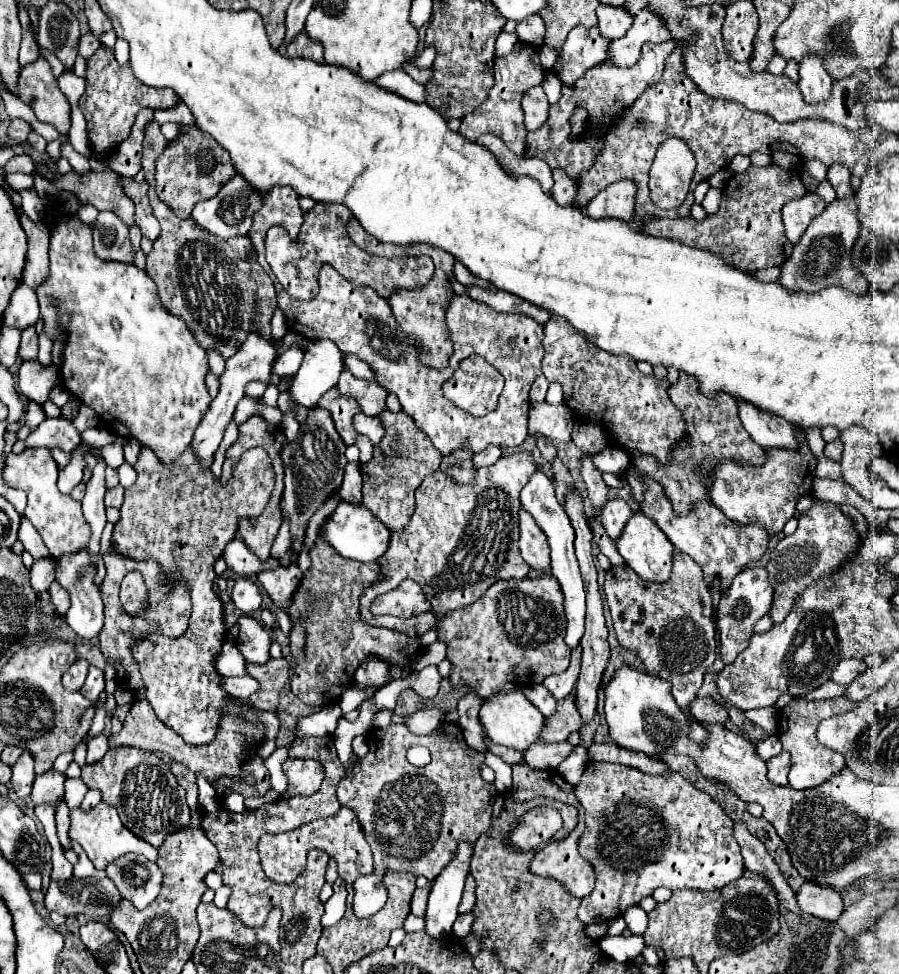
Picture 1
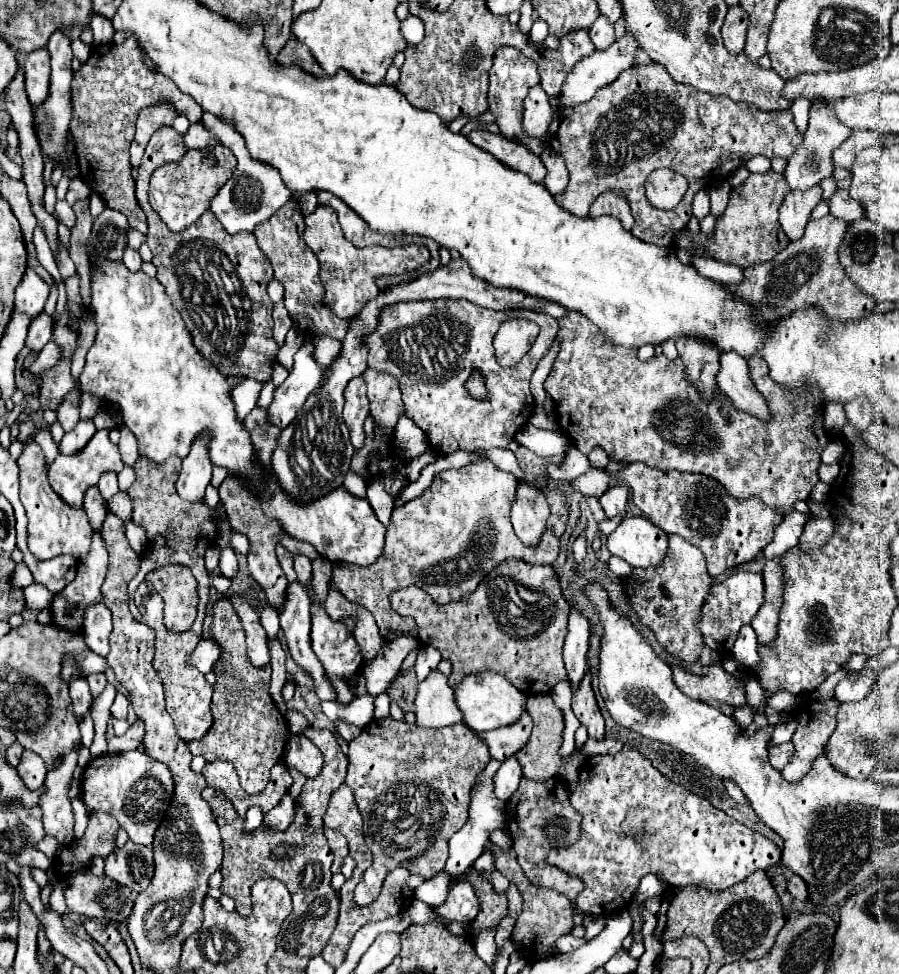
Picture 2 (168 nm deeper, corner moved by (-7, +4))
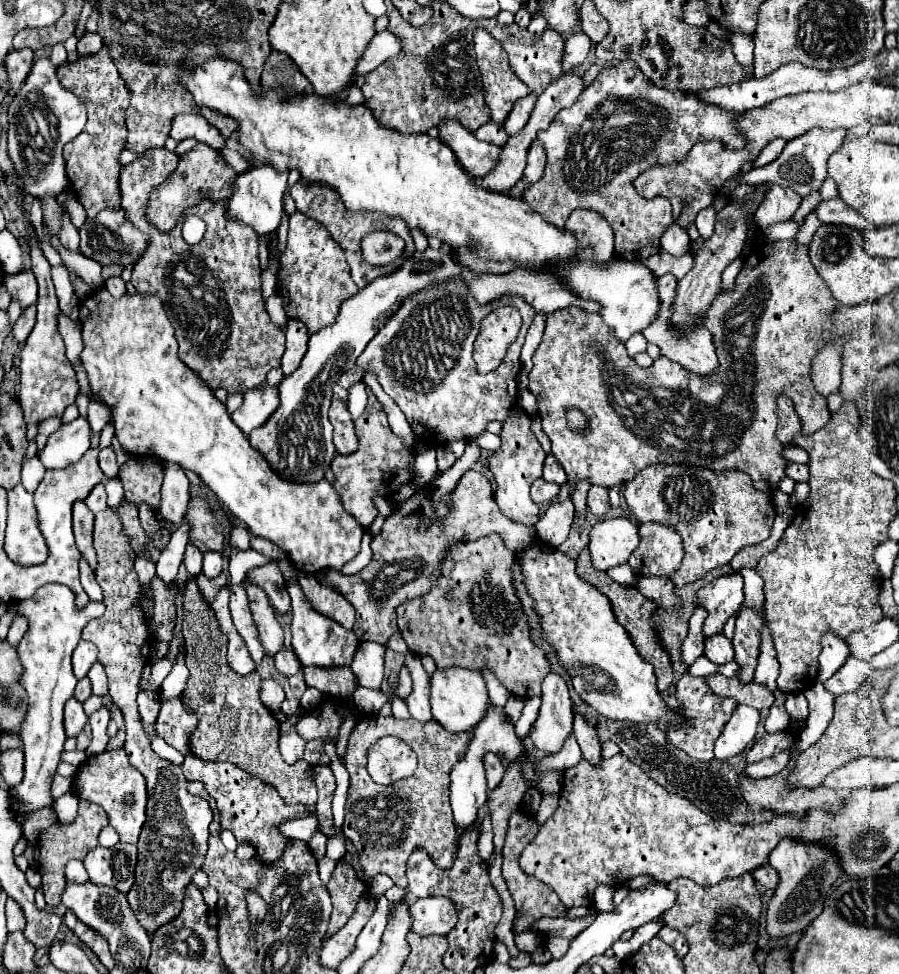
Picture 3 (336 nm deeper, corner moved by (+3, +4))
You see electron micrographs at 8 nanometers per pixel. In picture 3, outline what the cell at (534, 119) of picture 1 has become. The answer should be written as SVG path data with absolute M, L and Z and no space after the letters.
M530 92L526 98L522 98L522 100L518 100L514 104L512 112L508 114L508 118L504 122L504 130L506 130L508 136L514 136L514 134L518 134L524 128L524 124L530 118L530 112L534 108L534 102L536 102L536 94Z

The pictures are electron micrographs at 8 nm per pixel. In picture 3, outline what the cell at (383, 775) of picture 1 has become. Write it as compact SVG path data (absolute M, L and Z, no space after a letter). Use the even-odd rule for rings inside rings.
M380 714L376 716L368 716L362 718L356 728L352 730L350 738L348 738L348 750L344 756L344 766L350 774L350 788L348 788L348 800L346 800L346 818L344 818L344 834L346 838L352 840L358 858L360 858L360 866L362 872L370 878L374 878L376 874L386 874L394 880L396 886L406 888L406 862L412 854L412 850L416 846L422 846L428 850L432 862L440 868L446 870L454 858L456 858L456 844L458 844L458 834L456 834L456 826L454 826L454 818L450 814L450 766L454 766L454 762L458 762L464 756L464 750L470 742L470 732L462 732L462 734L454 734L444 730L436 720L432 722L414 722L414 720L398 720L394 716L384 718ZM382 736L396 736L400 740L404 740L418 756L418 768L410 778L398 780L396 784L390 786L378 786L372 782L372 778L366 772L366 750L372 742L376 742Z

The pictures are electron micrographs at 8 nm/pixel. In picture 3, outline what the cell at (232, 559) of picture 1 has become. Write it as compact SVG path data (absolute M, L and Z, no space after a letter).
M236 524L230 532L230 544L240 548L240 550L248 550L250 548L250 532L246 530L246 526Z

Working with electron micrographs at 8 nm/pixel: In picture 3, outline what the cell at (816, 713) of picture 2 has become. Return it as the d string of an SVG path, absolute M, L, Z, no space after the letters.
M778 752L770 758L766 758L764 762L752 762L752 764L746 764L746 774L748 778L754 778L754 780L760 780L760 778L770 778L778 772L782 772L786 768L790 760L790 754L788 752Z

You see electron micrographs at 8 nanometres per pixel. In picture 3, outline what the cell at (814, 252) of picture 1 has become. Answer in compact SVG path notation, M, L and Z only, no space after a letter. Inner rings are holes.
M784 240L784 242L776 242L774 246L766 246L766 248L760 248L760 250L754 250L754 254L750 254L746 260L744 260L744 266L738 274L738 280L736 280L736 290L730 292L730 294L720 294L716 298L716 302L712 302L710 310L706 312L706 318L704 318L704 326L712 332L712 338L714 338L714 346L716 346L716 354L718 354L718 370L710 376L700 376L700 374L694 374L694 372L688 372L686 368L682 368L680 364L668 360L668 358L658 358L654 360L654 364L650 368L640 368L628 354L626 354L626 346L622 342L618 342L618 338L614 338L614 334L610 334L608 326L602 322L602 316L600 314L592 314L592 312L586 312L586 310L580 310L580 308L562 308L554 314L550 314L546 318L546 330L544 330L544 336L542 336L542 342L538 344L534 356L532 356L532 362L534 362L534 368L530 370L528 378L530 378L530 386L528 390L536 396L538 400L538 412L540 412L540 418L542 418L542 426L544 426L544 432L548 434L550 442L552 442L552 454L556 456L556 460L562 464L562 468L566 470L566 476L568 478L568 486L570 486L570 492L572 488L576 486L576 482L580 480L588 480L590 484L598 484L598 486L614 486L618 482L628 482L632 480L642 468L646 466L652 466L652 464L658 464L658 462L664 462L664 464L696 464L696 466L704 466L704 468L710 468L710 470L730 470L730 468L738 468L738 470L744 470L746 474L750 474L750 478L754 480L754 486L758 490L764 490L768 494L774 494L778 490L778 482L784 478L784 468L788 466L788 462L782 458L782 444L776 440L774 436L774 430L776 430L776 394L786 394L790 396L790 400L794 402L794 408L798 412L801 421L801 432L804 435L810 435L820 430L828 420L830 420L830 410L828 410L828 404L826 404L826 398L822 394L818 394L814 390L814 384L810 380L810 362L812 358L818 354L818 350L824 346L826 338L830 336L830 330L832 330L832 324L830 324L830 312L840 306L832 294L830 294L830 288L826 286L826 282L818 276L816 268L810 264L810 258L808 258L808 246L802 246L802 244L796 244L794 240ZM566 408L580 408L586 416L588 416L588 430L586 434L574 434L572 430L566 428Z

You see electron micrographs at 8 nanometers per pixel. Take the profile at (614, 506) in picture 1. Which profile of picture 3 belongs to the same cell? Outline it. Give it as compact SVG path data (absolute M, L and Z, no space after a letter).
M592 486L588 490L588 510L594 514L594 516L604 516L610 508L610 502L608 502L608 488L604 486Z

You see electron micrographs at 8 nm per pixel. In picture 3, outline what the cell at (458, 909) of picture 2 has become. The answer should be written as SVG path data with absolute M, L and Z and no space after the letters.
M430 896L416 900L410 906L414 924L412 930L422 936L440 934L446 936L456 926L456 908L454 904L444 896Z

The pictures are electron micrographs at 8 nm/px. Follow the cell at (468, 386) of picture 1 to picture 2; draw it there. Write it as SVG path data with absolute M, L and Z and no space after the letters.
M476 370L476 374L472 374L472 378L468 378L468 382L464 384L466 390L472 394L472 398L476 400L484 400L488 398L488 388L486 388L486 382L484 382L484 376Z

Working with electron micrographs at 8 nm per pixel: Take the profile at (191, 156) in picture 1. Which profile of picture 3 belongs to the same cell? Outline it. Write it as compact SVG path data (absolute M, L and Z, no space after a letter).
M196 144L190 152L180 156L176 172L152 192L150 202L148 202L148 220L160 232L168 232L176 226L176 222L184 214L184 210L190 206L196 206L204 196L212 198L212 200L230 198L230 194L234 192L234 178L236 178L236 172L222 158L220 152L212 150L206 144Z

